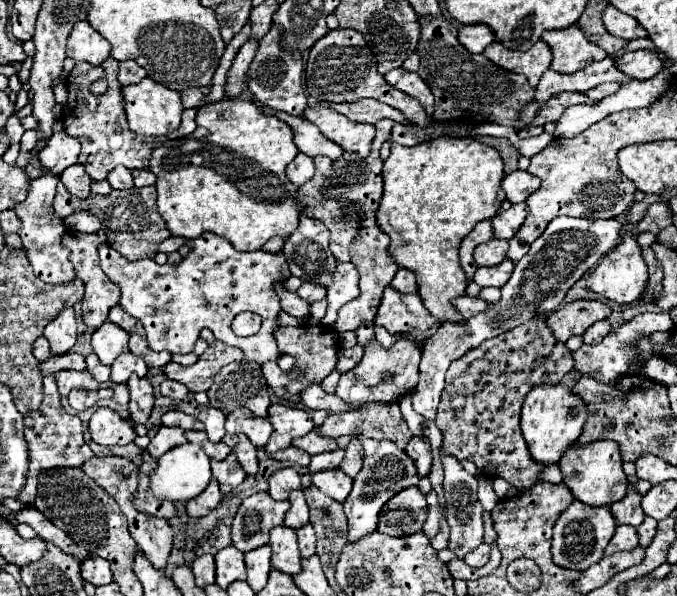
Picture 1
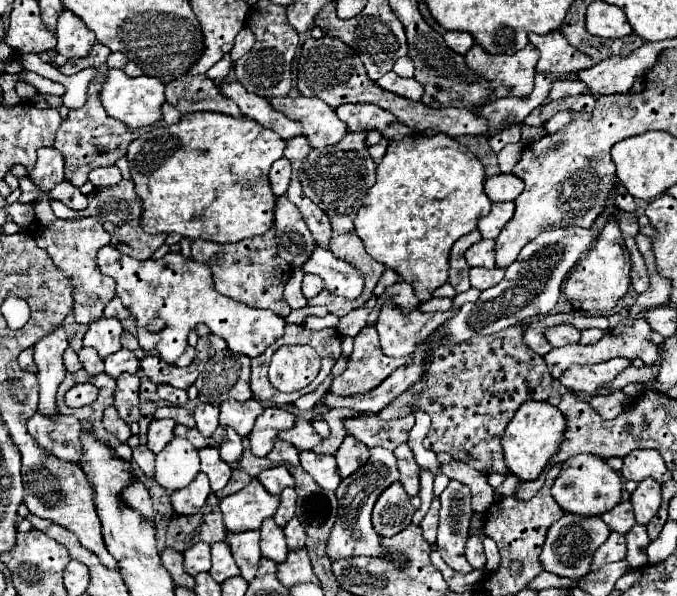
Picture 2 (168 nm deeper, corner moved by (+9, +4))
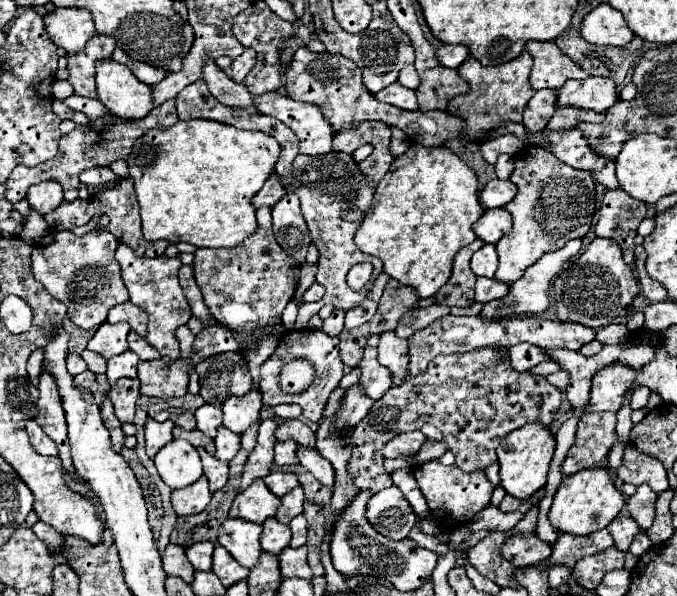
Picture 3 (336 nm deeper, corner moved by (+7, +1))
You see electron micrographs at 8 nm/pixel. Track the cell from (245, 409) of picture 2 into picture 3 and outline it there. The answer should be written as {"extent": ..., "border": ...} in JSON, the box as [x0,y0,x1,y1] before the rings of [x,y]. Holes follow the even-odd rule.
{"extent":[223,389,261,433],"border":[[[251,389],[247,395],[243,397],[229,397],[223,403],[223,425],[227,429],[231,429],[233,433],[243,433],[247,431],[253,423],[259,421],[259,413],[261,413],[261,393],[259,389]]]}

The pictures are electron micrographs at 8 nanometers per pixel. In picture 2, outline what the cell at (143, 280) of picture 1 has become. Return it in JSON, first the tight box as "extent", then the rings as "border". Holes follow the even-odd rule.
{"extent":[97,246,285,362],"border":[[[103,246],[97,254],[97,264],[105,276],[115,278],[117,296],[125,304],[125,308],[137,318],[137,340],[143,350],[157,350],[159,356],[167,362],[175,362],[183,350],[187,348],[187,334],[199,324],[207,324],[213,334],[227,340],[231,352],[245,354],[255,358],[267,350],[277,338],[283,336],[285,318],[277,316],[271,310],[253,310],[243,306],[241,302],[231,302],[223,298],[217,290],[213,290],[213,278],[207,264],[199,264],[195,260],[185,260],[177,252],[169,252],[161,260],[135,260],[131,256],[121,254],[115,246]],[[149,272],[155,274],[157,284],[149,284]],[[161,318],[167,322],[167,328],[159,334],[151,334],[145,326]]]}

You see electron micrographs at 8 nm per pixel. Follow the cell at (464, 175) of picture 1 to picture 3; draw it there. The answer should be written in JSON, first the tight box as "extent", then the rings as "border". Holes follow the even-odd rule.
{"extent":[355,145,485,297],"border":[[[411,145],[403,155],[395,157],[389,173],[379,181],[371,211],[355,235],[355,245],[363,253],[379,257],[383,261],[383,271],[389,277],[397,279],[401,285],[413,287],[419,297],[433,297],[451,275],[453,255],[475,239],[471,225],[483,213],[485,209],[479,201],[477,175],[467,163],[463,163],[463,159],[447,147]]]}

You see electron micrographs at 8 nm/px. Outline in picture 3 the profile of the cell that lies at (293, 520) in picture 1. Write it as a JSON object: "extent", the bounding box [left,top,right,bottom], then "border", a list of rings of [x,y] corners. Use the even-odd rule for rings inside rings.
{"extent":[277,487,303,525],"border":[[[295,487],[293,491],[289,491],[285,497],[281,497],[281,507],[277,511],[277,521],[281,521],[283,525],[287,525],[295,515],[299,515],[303,511],[303,489]]]}

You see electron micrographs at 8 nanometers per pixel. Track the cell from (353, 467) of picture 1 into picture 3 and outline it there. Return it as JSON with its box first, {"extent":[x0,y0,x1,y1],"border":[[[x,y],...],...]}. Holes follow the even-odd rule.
{"extent":[347,347,561,493],"border":[[[481,347],[481,349],[469,351],[469,353],[441,355],[429,363],[429,367],[423,375],[419,375],[411,381],[405,381],[399,387],[391,387],[381,399],[377,399],[373,403],[369,415],[349,435],[347,447],[351,451],[351,459],[349,459],[347,471],[359,489],[371,489],[377,493],[385,487],[391,487],[393,483],[383,467],[381,447],[385,445],[385,441],[393,439],[395,435],[399,435],[403,431],[421,429],[423,423],[433,423],[443,433],[442,440],[455,454],[455,465],[459,469],[463,469],[467,473],[477,471],[477,469],[485,471],[489,465],[497,463],[495,449],[499,447],[501,439],[509,431],[513,431],[525,423],[531,423],[531,421],[541,421],[545,425],[551,425],[553,415],[559,409],[559,405],[561,405],[559,389],[549,385],[549,381],[543,375],[535,375],[531,371],[517,373],[509,365],[509,349],[505,349],[505,347]]]}

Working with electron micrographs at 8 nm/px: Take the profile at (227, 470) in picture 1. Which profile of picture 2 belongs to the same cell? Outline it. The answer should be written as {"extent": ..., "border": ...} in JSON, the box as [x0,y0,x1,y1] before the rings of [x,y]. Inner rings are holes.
{"extent":[199,446,231,492],"border":[[[211,446],[201,448],[199,456],[201,456],[201,472],[205,472],[209,476],[211,490],[213,492],[221,490],[231,478],[231,466],[227,462],[223,462],[219,458],[219,450],[211,448]]]}

